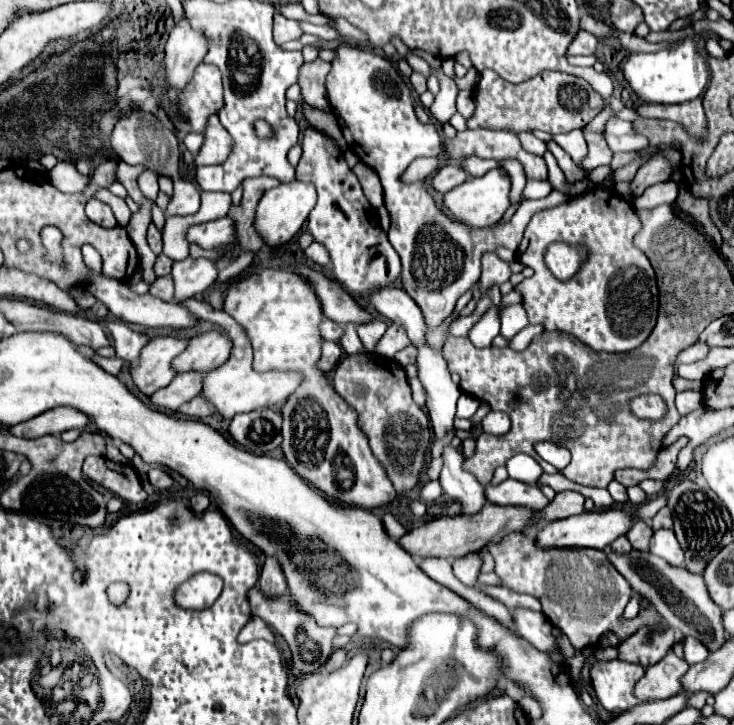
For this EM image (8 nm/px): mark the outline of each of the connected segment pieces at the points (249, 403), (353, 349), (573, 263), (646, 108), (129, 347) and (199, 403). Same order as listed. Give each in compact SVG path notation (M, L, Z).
M186 298L180 304L186 306L188 310L192 310L192 314L196 318L208 318L208 322L220 324L232 338L232 352L230 352L228 362L224 362L216 370L210 370L204 376L202 396L208 398L208 402L214 406L216 412L220 412L224 418L232 418L236 414L252 412L252 410L266 408L266 406L276 406L276 404L282 406L288 400L288 396L296 392L296 388L304 380L304 376L300 372L266 372L266 374L260 374L252 368L252 344L250 344L244 328L232 316L228 316L222 310L214 310L208 302L196 300L196 298Z
M346 324L344 326L344 336L340 340L340 346L344 348L346 354L358 354L358 352L366 352L364 344L360 342L358 334L356 334L356 326L354 324Z
M554 242L546 248L544 254L546 266L558 280L570 280L586 260L588 260L588 250L580 244L576 246L566 242Z
M701 97L682 104L644 104L638 108L638 114L642 118L662 118L662 120L680 122L682 126L686 126L688 134L696 134L698 138L704 134L706 128Z
M106 320L106 326L114 338L116 356L130 362L130 364L134 364L138 360L140 350L148 344L148 340L152 340L152 336L142 334L142 332L134 332L122 320Z
M196 396L196 398L192 398L190 402L186 402L184 406L180 406L178 412L184 414L184 416L188 416L188 418L194 418L194 420L204 420L204 418L210 416L214 410L212 410L212 406L210 406L202 396Z

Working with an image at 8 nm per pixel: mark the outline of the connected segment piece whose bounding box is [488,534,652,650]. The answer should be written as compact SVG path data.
M508 534L504 542L488 546L488 552L494 556L494 572L502 580L502 586L514 592L532 594L542 602L544 616L562 630L570 644L576 650L598 644L600 636L608 630L616 632L624 640L636 626L652 622L652 614L640 612L634 620L620 622L622 610L632 598L632 588L626 584L626 578L620 578L620 572L612 568L604 550L584 550L584 548L542 548L528 534Z

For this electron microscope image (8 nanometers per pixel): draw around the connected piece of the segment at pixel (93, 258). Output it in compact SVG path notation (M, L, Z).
M84 246L82 248L82 256L84 256L84 262L86 262L86 266L90 268L90 270L94 270L94 272L102 272L102 258L100 258L100 254L92 248L92 246Z

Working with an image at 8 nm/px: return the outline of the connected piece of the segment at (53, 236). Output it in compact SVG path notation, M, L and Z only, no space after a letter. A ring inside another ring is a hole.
M46 226L40 232L42 244L46 248L46 258L52 264L64 266L64 252L62 252L62 232L56 226Z

